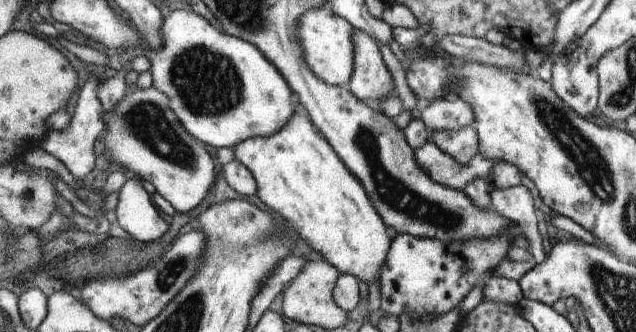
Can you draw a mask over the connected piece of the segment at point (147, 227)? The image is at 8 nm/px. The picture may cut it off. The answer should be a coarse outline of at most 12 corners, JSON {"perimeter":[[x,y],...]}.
{"perimeter":[[126,179],[114,218],[133,239],[159,239],[168,224],[141,186]]}

